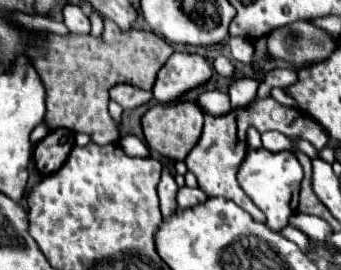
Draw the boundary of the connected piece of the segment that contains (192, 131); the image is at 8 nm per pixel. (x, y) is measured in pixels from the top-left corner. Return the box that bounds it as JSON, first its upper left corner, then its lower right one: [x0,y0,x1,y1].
[140,103,202,161]

